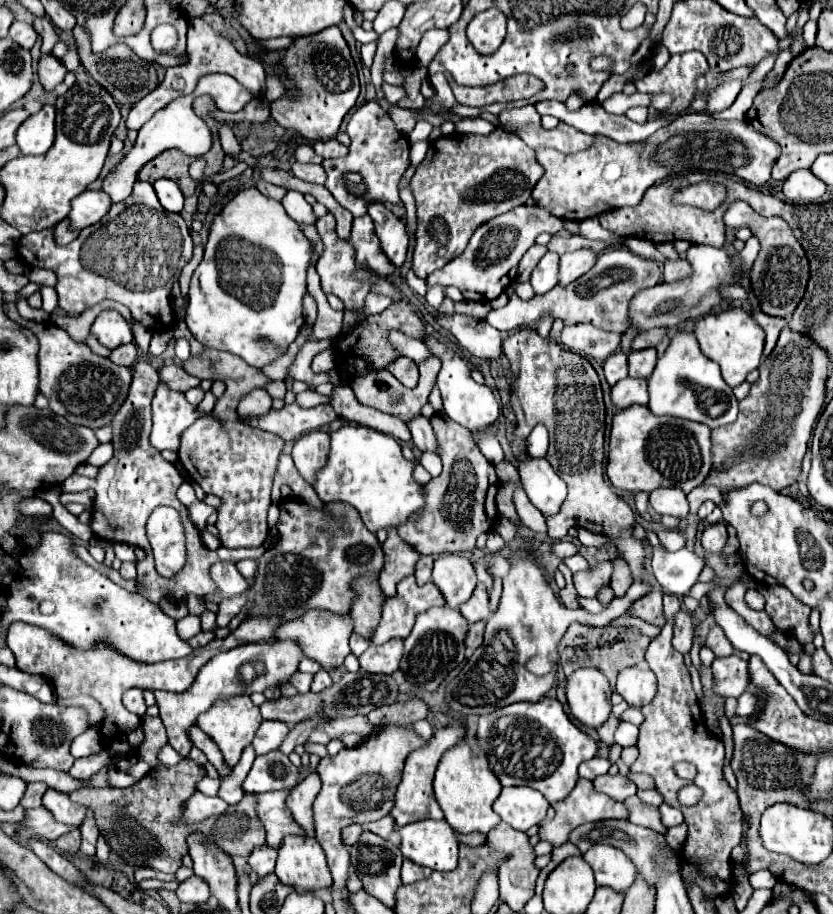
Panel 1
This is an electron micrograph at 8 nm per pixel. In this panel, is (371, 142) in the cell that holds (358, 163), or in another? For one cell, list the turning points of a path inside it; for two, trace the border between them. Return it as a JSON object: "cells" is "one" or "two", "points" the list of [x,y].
{"cells":"one","points":[[367,151]]}

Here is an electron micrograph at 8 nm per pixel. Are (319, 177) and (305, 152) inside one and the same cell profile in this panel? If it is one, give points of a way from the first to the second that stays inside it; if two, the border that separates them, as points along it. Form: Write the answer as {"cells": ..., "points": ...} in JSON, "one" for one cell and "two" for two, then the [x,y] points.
{"cells":"two","points":[[294,161],[305,164],[322,164]]}

